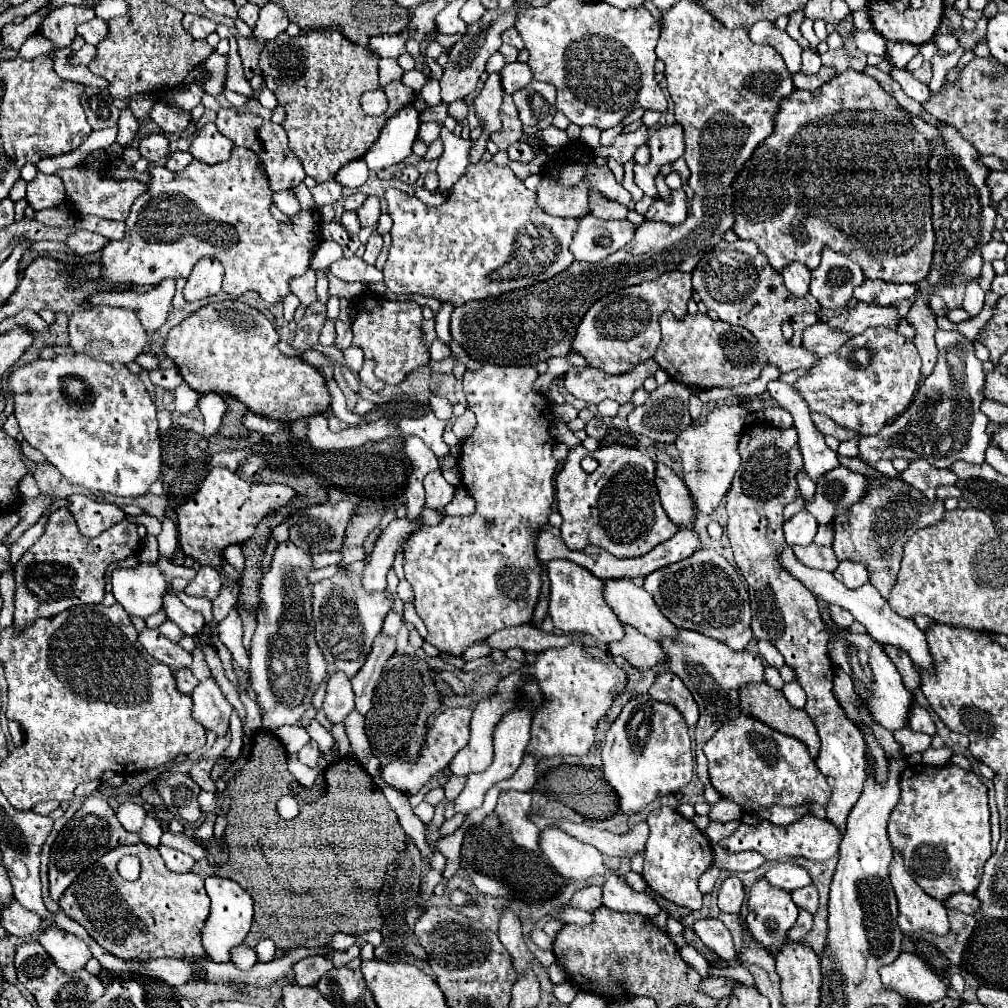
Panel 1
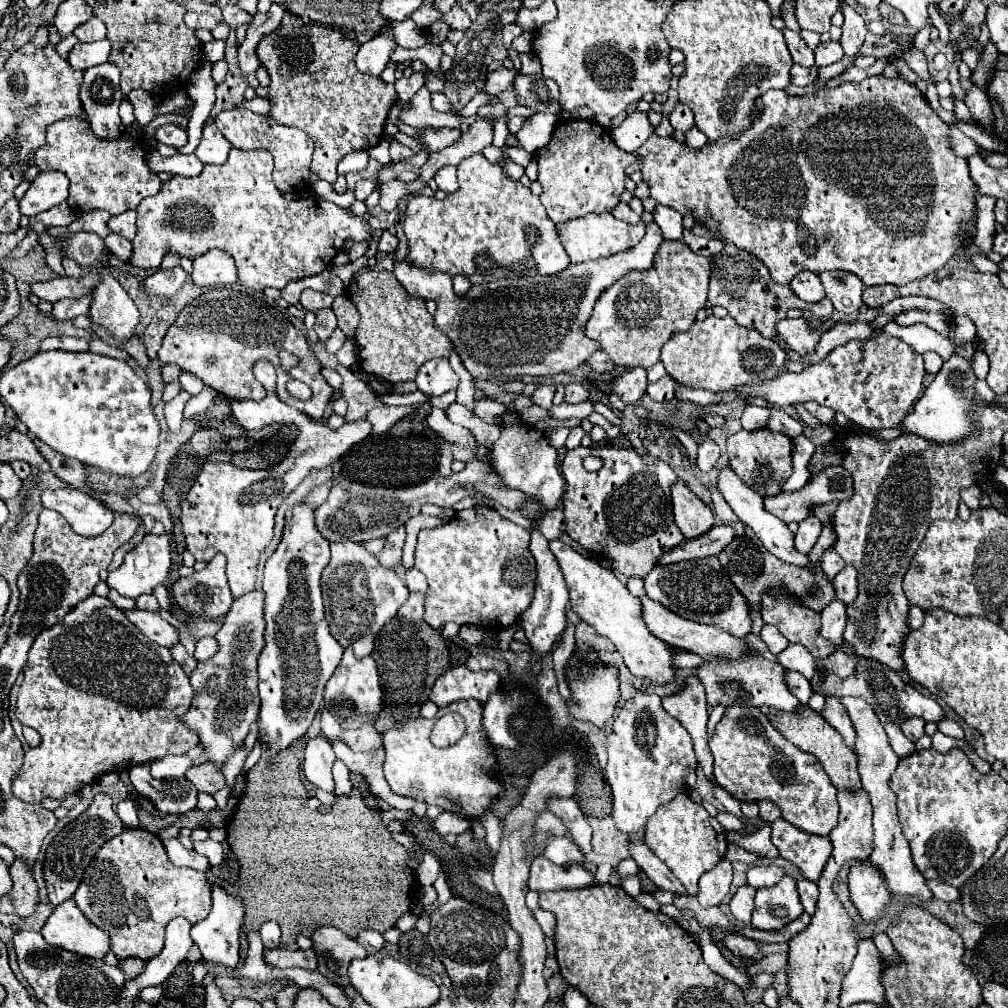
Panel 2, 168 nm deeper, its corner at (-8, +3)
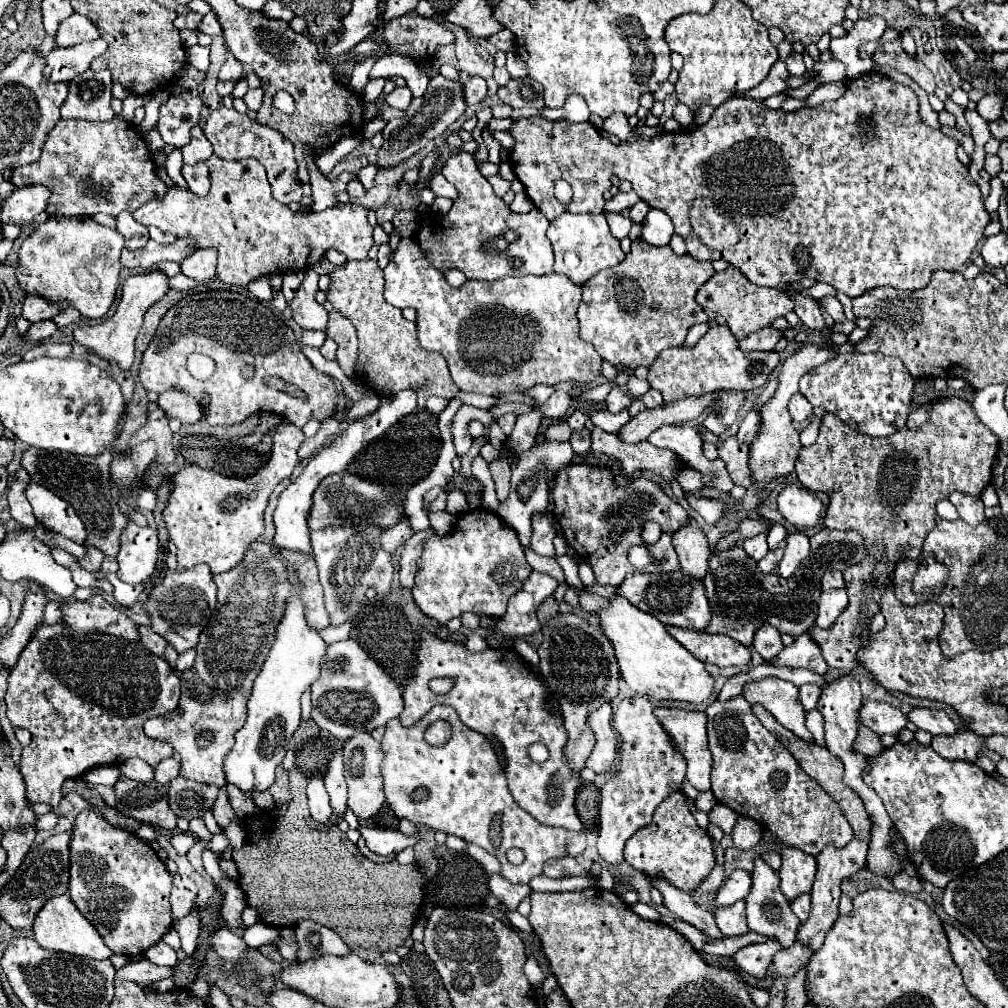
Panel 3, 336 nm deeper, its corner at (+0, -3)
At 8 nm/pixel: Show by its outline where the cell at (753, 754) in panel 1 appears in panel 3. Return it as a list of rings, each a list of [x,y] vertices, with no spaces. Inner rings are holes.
[[[737,695],[727,701],[715,701],[707,707],[707,733],[709,733],[709,751],[713,753],[713,773],[711,789],[715,799],[721,805],[731,807],[735,813],[755,819],[769,835],[761,837],[761,845],[781,843],[787,847],[797,847],[809,855],[819,855],[823,847],[835,845],[845,847],[853,839],[853,829],[847,823],[843,811],[837,807],[833,797],[829,797],[793,759],[793,755],[769,733],[761,721],[751,713],[751,705],[743,695]]]

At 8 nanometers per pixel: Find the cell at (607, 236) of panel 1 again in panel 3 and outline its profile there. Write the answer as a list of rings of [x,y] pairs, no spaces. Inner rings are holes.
[[[563,213],[557,219],[551,221],[547,229],[547,237],[553,245],[553,273],[567,275],[573,283],[585,283],[589,277],[599,273],[601,269],[615,267],[625,259],[625,253],[619,247],[619,241],[611,235],[607,227],[607,219],[603,213],[599,215],[573,215],[573,213]]]

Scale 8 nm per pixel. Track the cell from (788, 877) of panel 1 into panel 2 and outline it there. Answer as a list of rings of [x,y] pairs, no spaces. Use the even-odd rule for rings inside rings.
[[[757,865],[757,867],[751,867],[747,871],[747,883],[755,889],[761,889],[761,887],[771,887],[775,885],[775,881],[779,881],[779,877],[785,875],[785,869],[777,867],[777,865]]]

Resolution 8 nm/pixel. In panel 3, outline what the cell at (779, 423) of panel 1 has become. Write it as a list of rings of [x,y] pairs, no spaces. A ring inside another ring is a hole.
[[[751,411],[751,413],[747,413],[745,419],[741,421],[739,431],[737,431],[735,437],[737,437],[739,443],[751,443],[751,441],[755,439],[757,429],[759,429],[759,415],[757,415],[757,411]]]

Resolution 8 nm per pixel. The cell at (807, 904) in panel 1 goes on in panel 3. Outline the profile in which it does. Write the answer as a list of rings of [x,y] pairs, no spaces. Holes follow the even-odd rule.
[[[799,895],[793,903],[791,903],[791,911],[799,917],[801,923],[805,923],[809,919],[809,909],[811,909],[811,897],[809,895]]]

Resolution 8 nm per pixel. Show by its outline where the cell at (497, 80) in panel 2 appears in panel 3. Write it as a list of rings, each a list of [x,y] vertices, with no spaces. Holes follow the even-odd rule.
[[[467,77],[463,83],[463,97],[467,99],[467,105],[477,105],[487,95],[487,83],[481,77]]]

